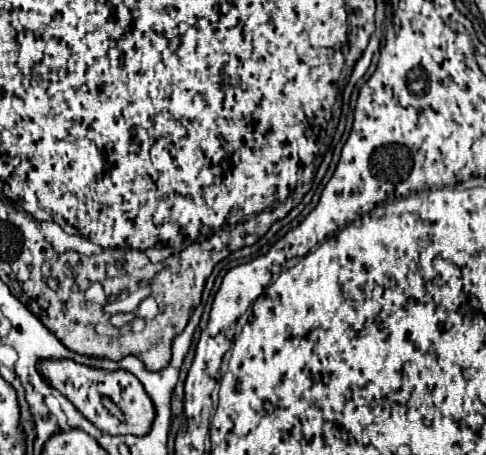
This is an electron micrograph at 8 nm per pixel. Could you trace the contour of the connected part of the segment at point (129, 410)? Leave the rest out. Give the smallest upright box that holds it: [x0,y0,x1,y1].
[38,360,156,436]

